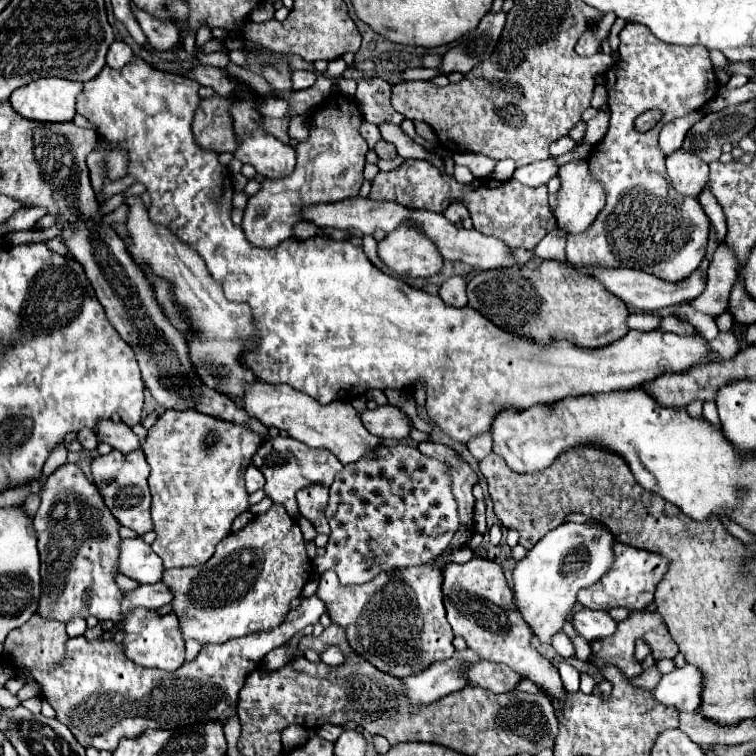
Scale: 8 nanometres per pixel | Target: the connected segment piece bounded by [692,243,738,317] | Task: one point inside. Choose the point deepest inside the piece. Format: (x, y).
(722, 272)

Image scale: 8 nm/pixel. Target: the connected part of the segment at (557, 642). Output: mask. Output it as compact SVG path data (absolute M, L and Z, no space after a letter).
M562 631L562 633L558 633L558 635L554 637L552 647L556 649L556 653L558 653L558 655L564 655L566 659L568 659L568 657L576 657L576 649L574 649L574 645L572 645L570 637L568 637L564 631Z

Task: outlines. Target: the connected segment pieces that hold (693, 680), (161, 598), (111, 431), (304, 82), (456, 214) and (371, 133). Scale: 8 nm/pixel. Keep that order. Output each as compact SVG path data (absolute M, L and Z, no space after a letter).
M686 663L680 669L664 675L662 681L652 689L656 701L664 705L674 705L678 711L698 711L702 693L702 675L698 667Z
M158 581L156 585L140 585L134 591L128 591L124 595L122 601L122 611L128 613L134 607L146 607L146 609L160 609L162 605L168 605L170 599L174 599L170 595L170 589L166 587L166 583Z
M98 419L94 433L98 435L100 441L112 445L114 449L128 453L140 447L140 439L134 435L134 431L126 423L114 423L112 419Z
M294 71L292 73L292 85L294 89L308 89L316 81L316 73L312 71Z
M452 203L452 205L444 211L444 217L446 217L448 221L456 223L456 221L464 221L464 219L468 217L468 211L466 211L466 207L464 207L462 203Z
M362 121L362 123L360 123L360 133L362 133L362 137L366 139L366 143L368 143L370 149L376 145L376 141L382 139L378 127L376 127L374 123L368 123L368 121Z

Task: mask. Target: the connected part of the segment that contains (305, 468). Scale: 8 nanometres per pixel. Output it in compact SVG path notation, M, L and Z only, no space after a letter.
M282 435L262 443L260 449L256 451L252 463L266 477L266 485L264 485L266 495L274 503L282 503L290 517L298 517L300 515L298 505L296 505L296 491L300 491L308 483L324 483L326 487L330 487L332 481L334 481L334 473L338 473L342 469L342 463L330 451L312 449L312 447L304 445L302 441L298 441L298 439L282 437Z

